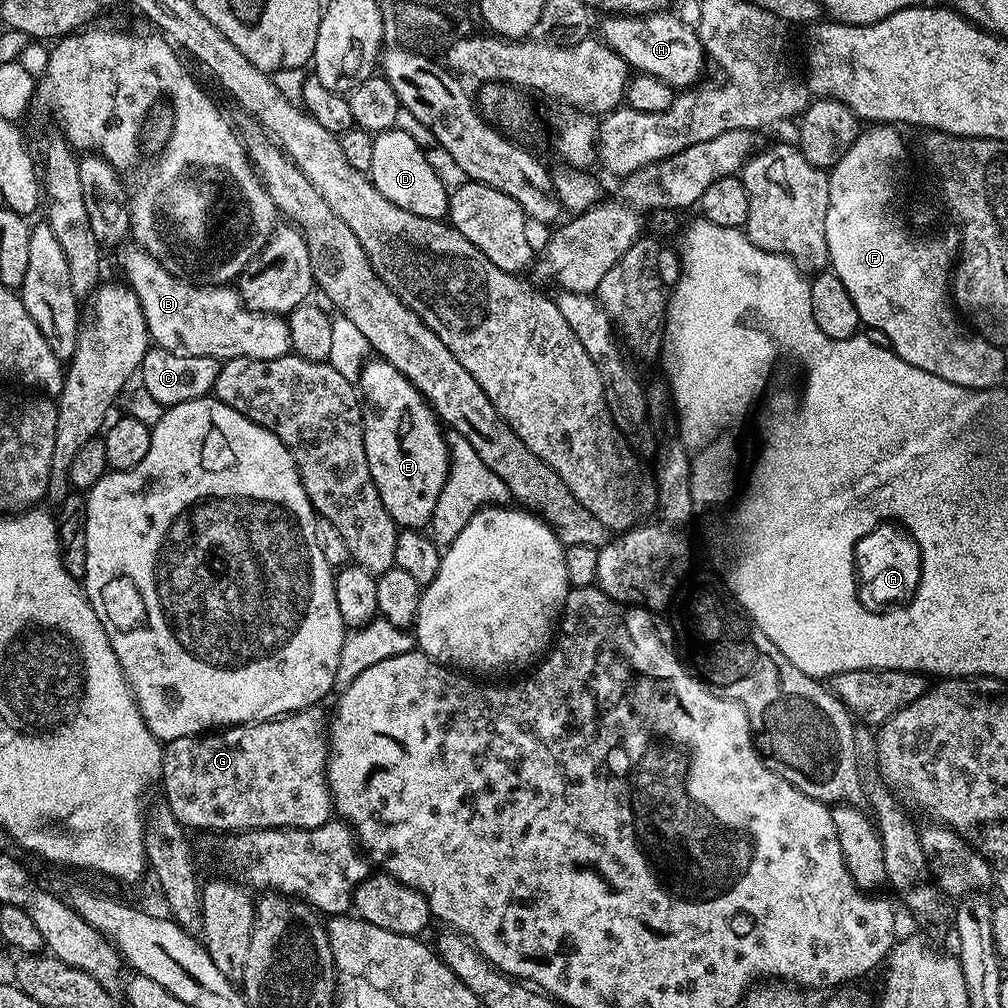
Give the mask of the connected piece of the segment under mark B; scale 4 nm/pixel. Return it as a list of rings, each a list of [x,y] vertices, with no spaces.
[[[132,242],[125,243],[119,252],[120,268],[125,276],[123,279],[142,306],[148,335],[155,347],[165,348],[183,356],[209,356],[221,362],[234,358],[273,360],[289,355],[293,351],[287,319],[282,316],[271,316],[265,312],[252,312],[242,302],[235,287],[189,284],[187,280],[180,280],[174,274],[167,272],[151,254],[141,250]]]

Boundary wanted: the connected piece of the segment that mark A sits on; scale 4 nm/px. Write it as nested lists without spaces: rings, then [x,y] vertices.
[[[880,516],[872,528],[860,532],[856,540],[852,540],[852,596],[856,604],[868,616],[896,616],[896,612],[908,612],[912,604],[916,604],[916,596],[920,596],[920,584],[924,584],[924,548],[920,548],[920,540],[916,540],[916,532],[900,520],[900,516]]]

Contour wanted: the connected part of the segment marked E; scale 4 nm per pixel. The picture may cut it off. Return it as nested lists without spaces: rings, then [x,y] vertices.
[[[369,359],[361,367],[358,391],[362,397],[364,413],[366,462],[370,466],[370,478],[374,478],[374,486],[378,486],[382,506],[386,506],[390,518],[401,529],[423,529],[432,520],[438,496],[448,478],[448,441],[445,433],[440,433],[441,421],[433,412],[431,404],[424,399],[424,395],[398,369],[382,359]]]

